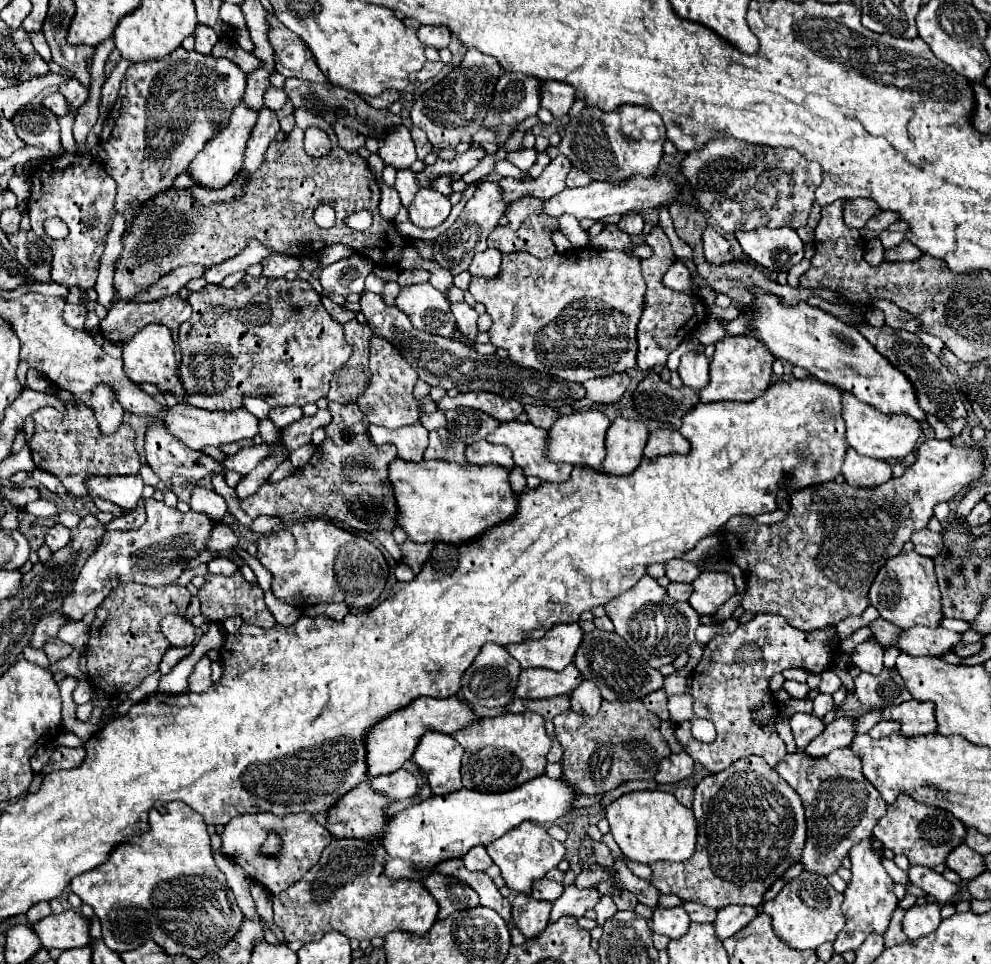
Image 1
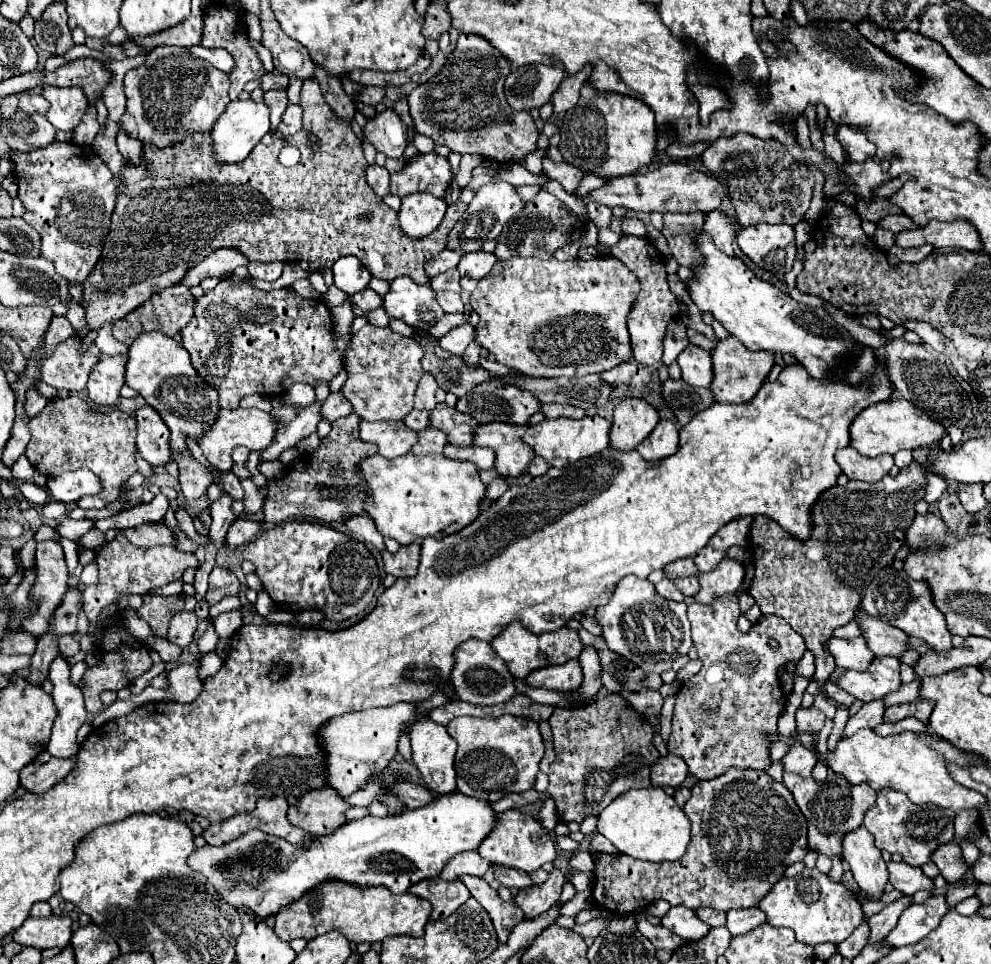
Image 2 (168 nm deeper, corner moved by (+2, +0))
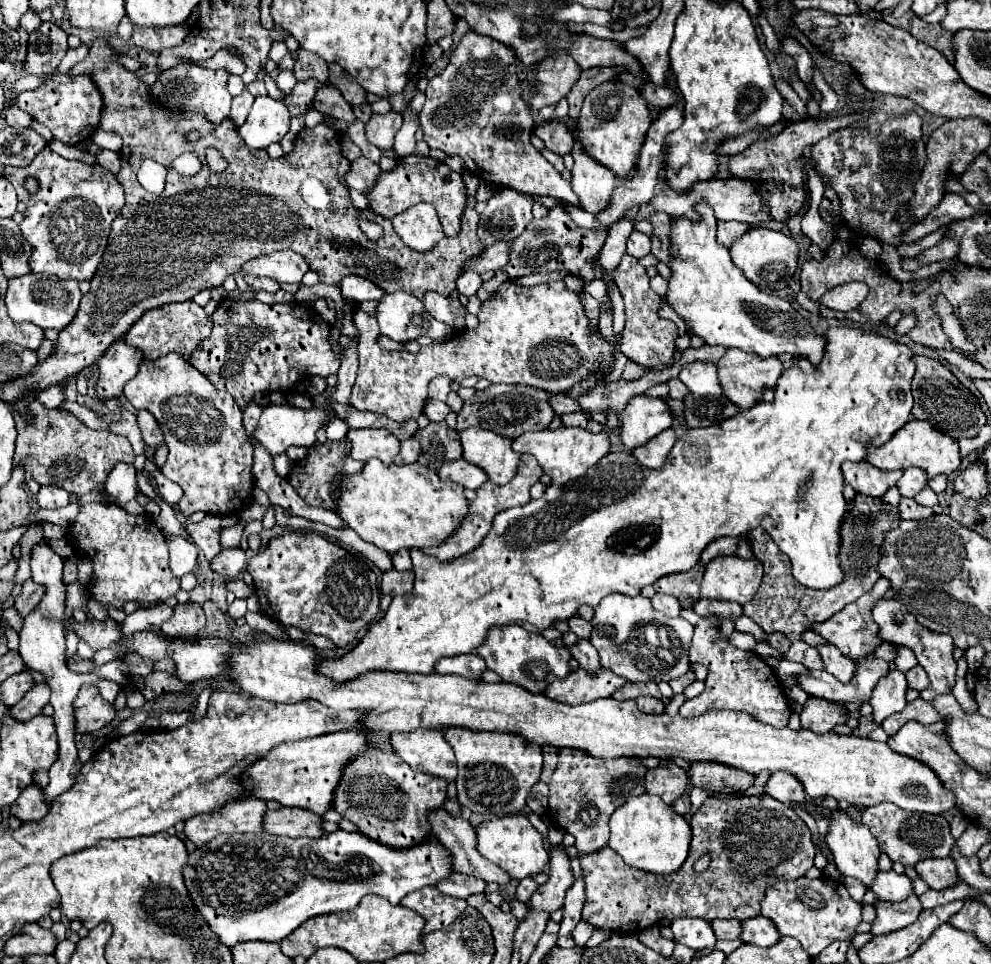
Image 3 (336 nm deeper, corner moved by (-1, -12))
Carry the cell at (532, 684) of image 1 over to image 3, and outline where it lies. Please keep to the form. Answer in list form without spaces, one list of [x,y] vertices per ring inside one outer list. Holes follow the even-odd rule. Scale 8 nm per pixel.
[[[575,669],[571,675],[567,675],[561,681],[553,681],[545,695],[549,699],[561,701],[561,703],[589,703],[601,697],[611,697],[619,687],[623,687],[627,681],[623,677],[617,677],[609,669],[601,669],[599,673],[591,675],[585,669]]]

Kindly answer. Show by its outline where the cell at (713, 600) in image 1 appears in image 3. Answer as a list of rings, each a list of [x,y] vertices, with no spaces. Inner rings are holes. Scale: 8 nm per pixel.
[[[737,555],[715,557],[709,561],[701,581],[703,599],[737,601],[745,605],[755,597],[763,579],[763,565],[757,557],[741,559]]]

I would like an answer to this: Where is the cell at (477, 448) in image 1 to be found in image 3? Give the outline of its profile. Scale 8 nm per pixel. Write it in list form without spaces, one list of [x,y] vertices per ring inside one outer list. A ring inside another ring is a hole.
[[[457,459],[457,461],[449,461],[445,463],[437,475],[443,481],[453,481],[465,489],[479,489],[487,477],[483,469],[477,469],[477,465],[469,465],[465,459]]]

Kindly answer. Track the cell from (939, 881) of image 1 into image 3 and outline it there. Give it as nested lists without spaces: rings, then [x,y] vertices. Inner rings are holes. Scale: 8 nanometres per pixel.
[[[893,869],[877,871],[877,875],[875,875],[873,883],[869,885],[869,889],[879,899],[887,899],[887,901],[903,901],[905,897],[909,897],[909,893],[913,893],[911,879],[907,875],[895,873]]]

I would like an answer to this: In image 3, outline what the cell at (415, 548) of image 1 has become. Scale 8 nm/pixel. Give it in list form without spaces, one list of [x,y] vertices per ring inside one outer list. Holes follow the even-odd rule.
[[[385,571],[383,577],[381,577],[381,593],[383,595],[405,595],[413,589],[413,581],[415,581],[415,573],[413,571],[407,571],[407,573],[401,573],[401,571]]]

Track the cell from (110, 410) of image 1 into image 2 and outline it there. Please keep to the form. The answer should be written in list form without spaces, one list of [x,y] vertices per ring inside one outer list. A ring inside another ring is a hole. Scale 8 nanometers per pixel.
[[[102,355],[102,361],[94,365],[88,379],[88,397],[96,407],[112,407],[120,399],[120,387],[124,385],[126,357]]]

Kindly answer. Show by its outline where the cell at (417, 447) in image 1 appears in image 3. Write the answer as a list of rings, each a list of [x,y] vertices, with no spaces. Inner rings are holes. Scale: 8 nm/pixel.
[[[351,429],[347,441],[351,443],[349,455],[357,461],[377,457],[385,465],[391,465],[399,449],[399,441],[387,429]]]

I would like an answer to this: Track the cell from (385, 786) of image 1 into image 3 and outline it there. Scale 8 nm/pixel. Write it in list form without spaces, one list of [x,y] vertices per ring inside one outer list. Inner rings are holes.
[[[437,809],[437,813],[429,813],[429,821],[433,827],[433,835],[445,845],[445,849],[451,855],[451,871],[467,873],[483,881],[495,881],[501,887],[507,887],[509,875],[501,873],[497,865],[489,863],[481,853],[477,851],[475,831],[463,817],[451,817],[443,809]]]

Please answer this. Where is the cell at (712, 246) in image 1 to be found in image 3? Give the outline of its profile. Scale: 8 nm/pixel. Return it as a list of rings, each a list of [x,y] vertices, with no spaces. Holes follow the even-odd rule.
[[[719,221],[719,225],[717,225],[717,239],[719,239],[725,247],[729,247],[729,245],[733,245],[733,241],[735,241],[741,233],[745,233],[747,229],[749,229],[749,225],[739,223],[739,221]]]

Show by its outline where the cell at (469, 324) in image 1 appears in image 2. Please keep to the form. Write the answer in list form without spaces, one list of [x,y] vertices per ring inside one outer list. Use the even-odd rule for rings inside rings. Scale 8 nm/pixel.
[[[442,291],[442,293],[436,293],[436,299],[446,313],[464,313],[464,303],[458,293]]]

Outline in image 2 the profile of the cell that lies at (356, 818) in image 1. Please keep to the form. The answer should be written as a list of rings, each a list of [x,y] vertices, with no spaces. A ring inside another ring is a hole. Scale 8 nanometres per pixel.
[[[326,787],[300,797],[298,803],[288,809],[288,817],[290,823],[302,827],[304,831],[324,837],[346,823],[348,809],[350,805],[344,801],[344,797]]]

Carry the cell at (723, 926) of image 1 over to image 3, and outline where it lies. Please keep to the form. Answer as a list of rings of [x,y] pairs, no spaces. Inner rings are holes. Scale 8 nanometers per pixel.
[[[757,915],[753,919],[743,921],[741,939],[745,943],[755,943],[759,947],[771,947],[781,939],[781,935],[779,935],[777,927],[773,925],[773,921],[769,921],[763,915]]]

